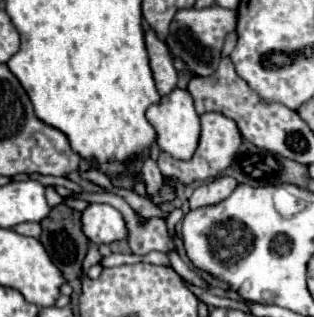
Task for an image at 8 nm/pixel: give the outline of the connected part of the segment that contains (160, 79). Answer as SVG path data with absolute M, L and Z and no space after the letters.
M150 30L150 32L146 32L146 50L148 50L148 56L150 56L150 68L152 68L152 74L154 74L154 80L156 80L156 88L162 96L166 96L176 88L176 80L178 80L178 74L174 70L168 48Z

